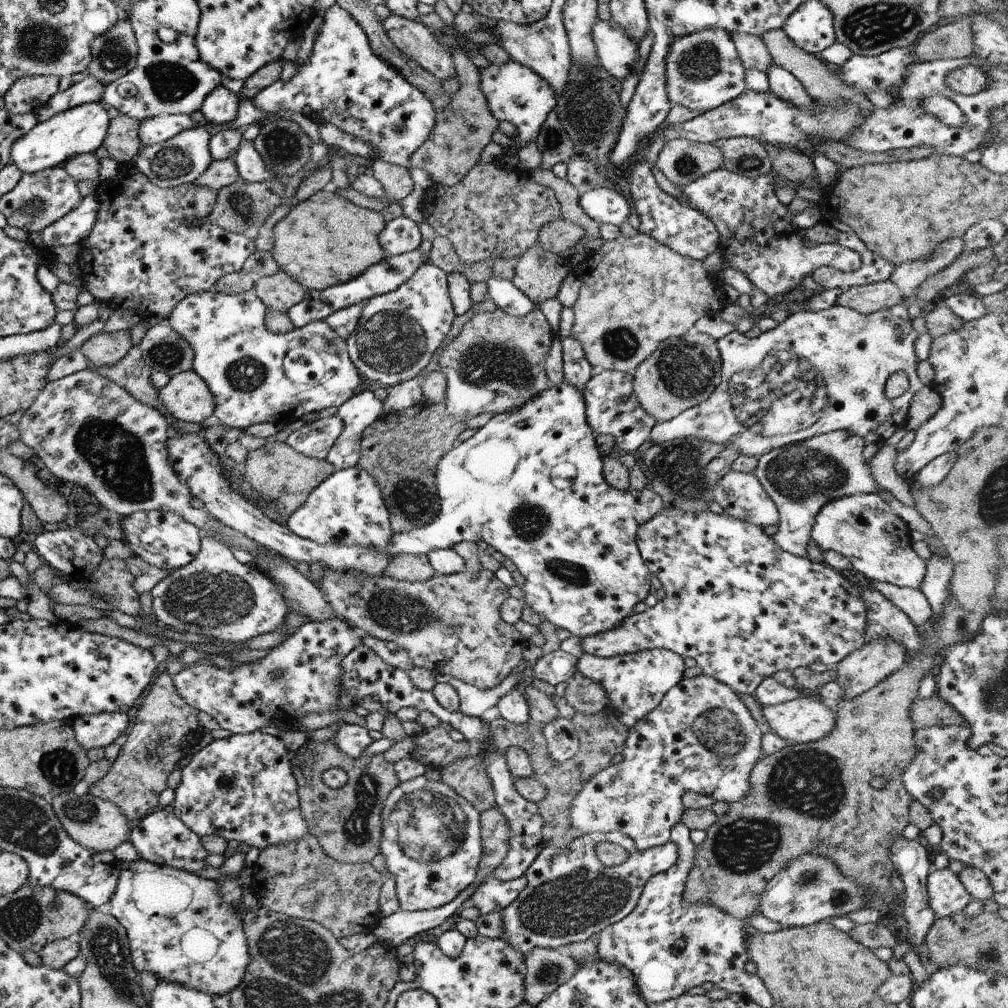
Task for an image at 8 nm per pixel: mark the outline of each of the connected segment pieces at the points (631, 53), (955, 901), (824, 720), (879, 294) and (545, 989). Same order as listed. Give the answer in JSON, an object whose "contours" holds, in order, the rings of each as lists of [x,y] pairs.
{"contours":[[[[597,21],[591,28],[596,58],[600,66],[613,78],[622,81],[638,57],[635,45],[611,21]]],[[[947,868],[931,869],[926,877],[927,905],[936,919],[963,913],[964,906],[971,902],[958,876]]],[[[813,694],[761,707],[761,712],[771,732],[794,745],[816,742],[828,736],[836,724],[832,705],[816,701]]],[[[888,279],[869,285],[858,285],[843,290],[836,299],[836,304],[859,314],[869,315],[873,312],[900,305],[904,301],[902,293]]],[[[533,948],[524,957],[526,972],[522,981],[522,1003],[531,1007],[536,1006],[547,995],[553,992],[576,970],[576,962],[562,950]]]]}

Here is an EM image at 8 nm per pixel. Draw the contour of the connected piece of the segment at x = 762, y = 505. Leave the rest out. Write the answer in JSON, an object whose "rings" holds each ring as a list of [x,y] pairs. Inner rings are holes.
{"rings":[[[725,469],[725,474],[713,488],[711,500],[721,507],[723,513],[739,520],[741,523],[746,523],[759,529],[779,523],[779,516],[773,502],[771,502],[769,496],[765,495],[763,488],[761,488],[751,473]]]}

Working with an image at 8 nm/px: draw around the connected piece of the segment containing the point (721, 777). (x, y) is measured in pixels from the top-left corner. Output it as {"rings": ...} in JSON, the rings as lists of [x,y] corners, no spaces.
{"rings":[[[703,674],[691,679],[681,678],[662,697],[656,708],[627,728],[621,751],[623,760],[594,773],[573,796],[568,810],[570,826],[581,835],[619,832],[634,843],[634,848],[641,851],[666,844],[671,828],[680,822],[685,810],[682,804],[683,793],[708,795],[713,801],[727,804],[745,796],[749,791],[751,768],[762,756],[761,736],[749,710],[725,684]]]}

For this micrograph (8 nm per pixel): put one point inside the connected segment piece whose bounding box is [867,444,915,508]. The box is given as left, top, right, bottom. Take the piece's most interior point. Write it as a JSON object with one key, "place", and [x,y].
{"place":[880,466]}

